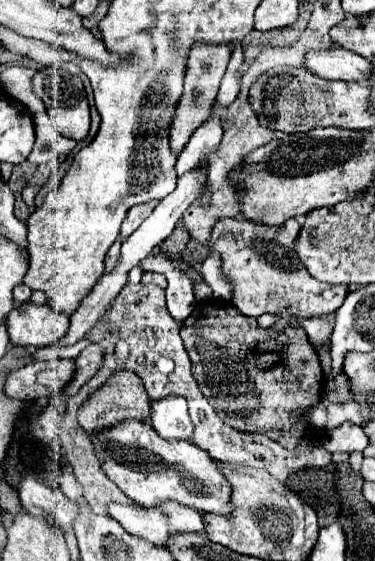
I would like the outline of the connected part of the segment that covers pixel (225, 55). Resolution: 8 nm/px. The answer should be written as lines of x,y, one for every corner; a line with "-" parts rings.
197,42
189,54
187,64
187,74
184,78
184,90
179,106
175,110
175,118
169,130
169,140
171,140
171,148
175,154
179,154
183,150
183,144
187,144
189,136
193,134
193,130
205,120
205,116
209,116
209,108
213,106
213,100
219,91
219,82
227,70
229,64
229,56
231,56
231,48
229,44
203,44

